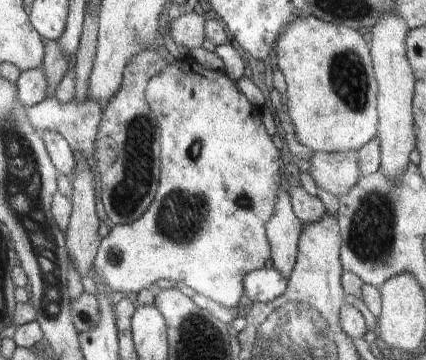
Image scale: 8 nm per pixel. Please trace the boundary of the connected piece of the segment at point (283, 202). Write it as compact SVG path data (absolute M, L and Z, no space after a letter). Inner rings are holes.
M280 186L272 219L265 225L273 267L282 279L289 281L298 255L298 239L303 223L296 217L288 189Z

